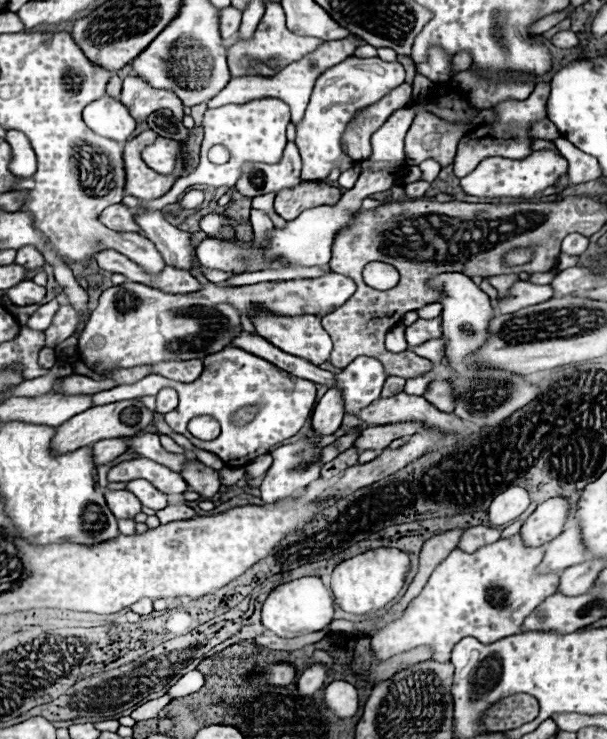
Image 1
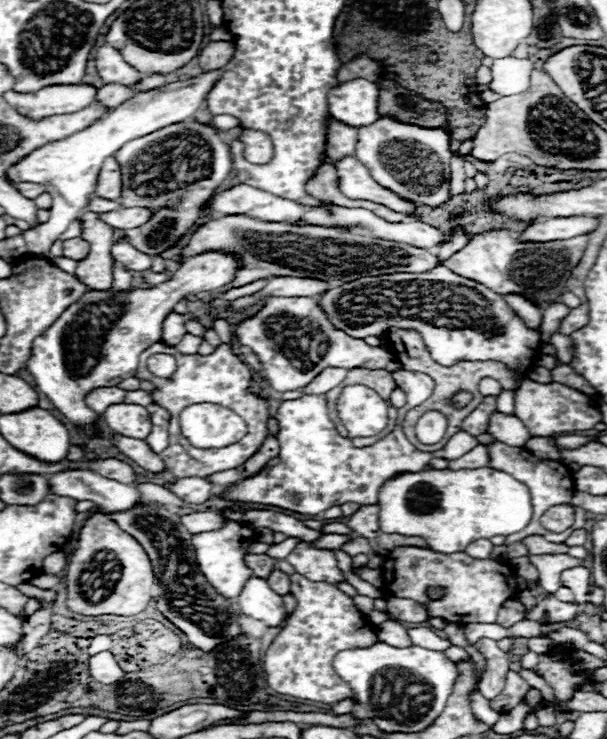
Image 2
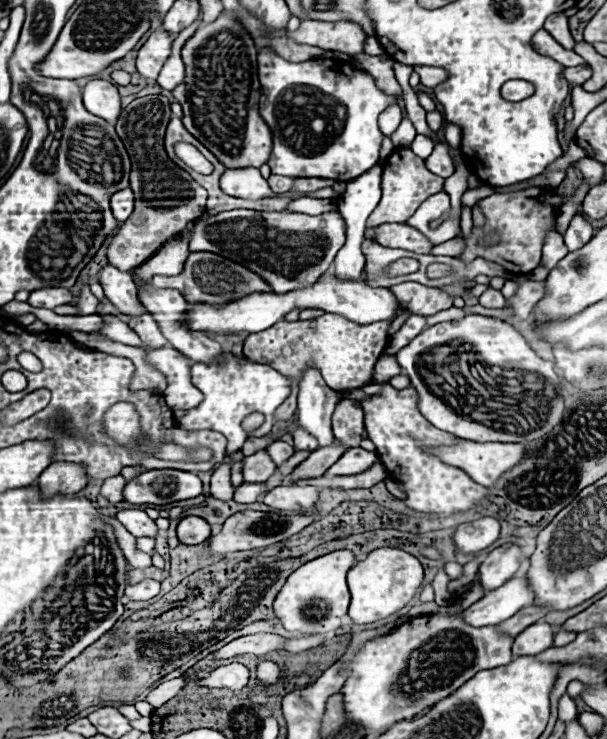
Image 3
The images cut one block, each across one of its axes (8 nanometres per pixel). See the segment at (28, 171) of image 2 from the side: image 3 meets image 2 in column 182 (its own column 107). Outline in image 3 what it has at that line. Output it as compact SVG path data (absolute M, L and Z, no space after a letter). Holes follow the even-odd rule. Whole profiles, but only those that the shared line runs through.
M90 80L82 90L84 106L88 112L112 122L120 116L120 94L108 80Z

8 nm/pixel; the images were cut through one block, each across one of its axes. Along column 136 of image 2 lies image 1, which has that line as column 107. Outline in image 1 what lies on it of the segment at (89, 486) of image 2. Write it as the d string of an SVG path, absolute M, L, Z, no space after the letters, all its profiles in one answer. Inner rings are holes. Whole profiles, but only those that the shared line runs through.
M106 490L106 502L118 520L134 518L142 510L142 506L138 504L138 498L130 496L130 492L126 490L116 490L116 492Z

